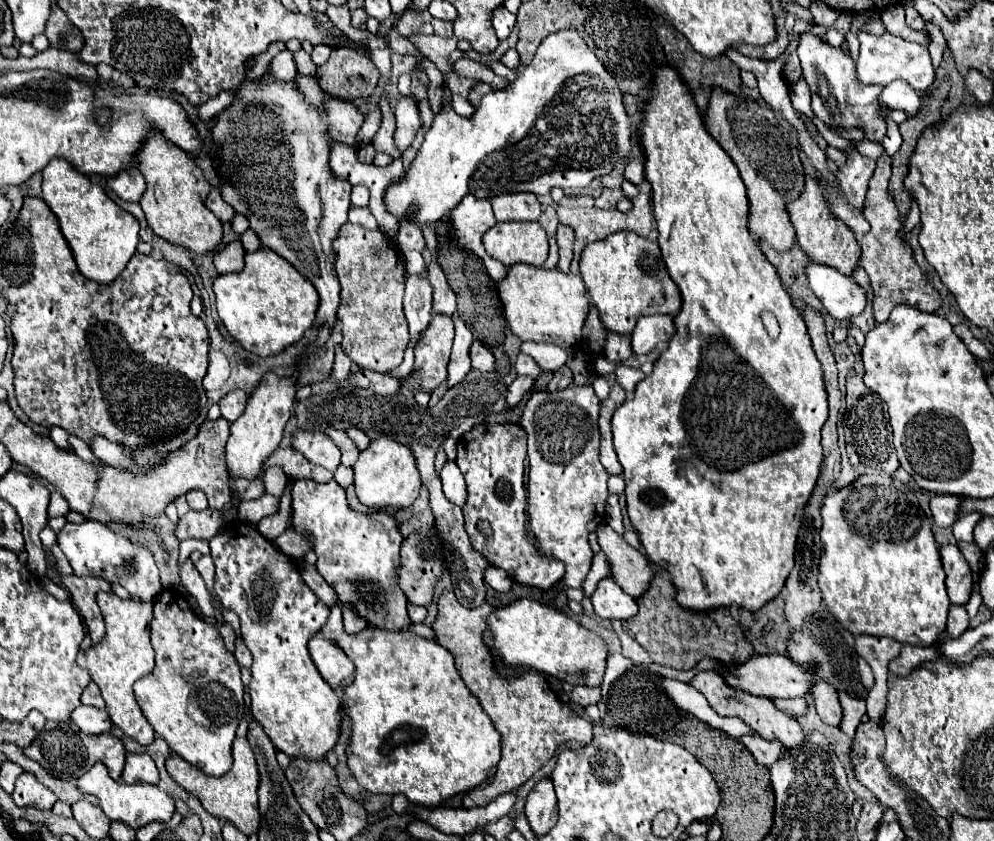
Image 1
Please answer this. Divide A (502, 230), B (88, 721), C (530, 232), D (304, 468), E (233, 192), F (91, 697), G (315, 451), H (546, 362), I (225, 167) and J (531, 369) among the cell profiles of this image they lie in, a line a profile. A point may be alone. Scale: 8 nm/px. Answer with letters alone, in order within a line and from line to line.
A C
B
D
E I
F
G
H
J

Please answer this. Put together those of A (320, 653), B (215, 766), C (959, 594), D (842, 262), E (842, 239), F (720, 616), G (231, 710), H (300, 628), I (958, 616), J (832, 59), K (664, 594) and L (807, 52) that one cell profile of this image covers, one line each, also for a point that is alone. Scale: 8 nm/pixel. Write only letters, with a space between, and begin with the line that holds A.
A
B G
C
D E
F K
H
I
J L

